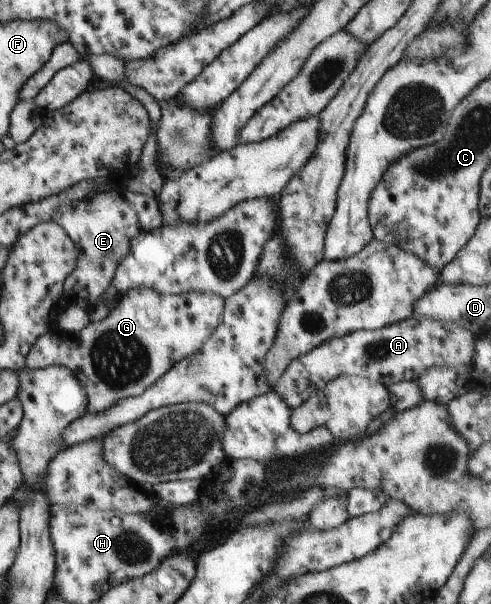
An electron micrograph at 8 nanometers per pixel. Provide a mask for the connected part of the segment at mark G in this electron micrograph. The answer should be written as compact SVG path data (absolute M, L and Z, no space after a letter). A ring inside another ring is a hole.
M145 286L130 289L119 296L107 317L100 322L87 324L74 336L61 339L56 327L40 335L25 356L25 369L46 368L53 364L70 369L86 391L87 414L98 414L125 398L137 397L155 383L172 365L189 357L219 325L224 299L212 293L162 294Z

